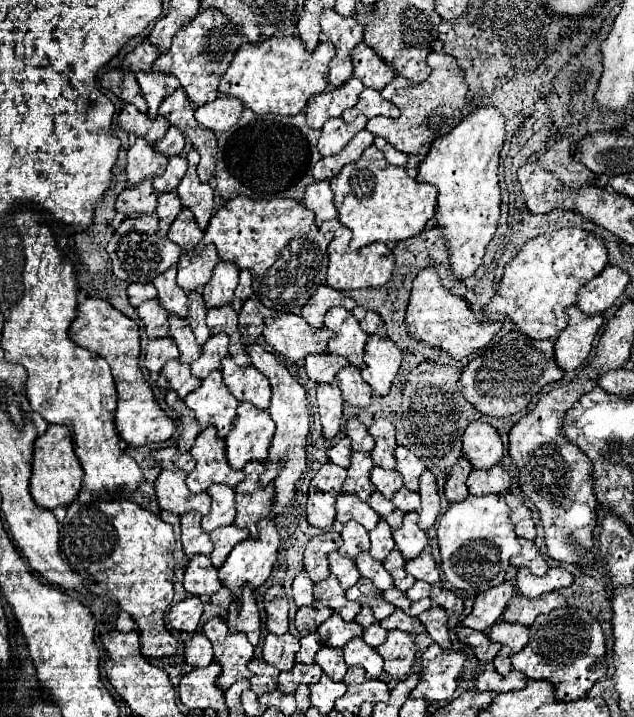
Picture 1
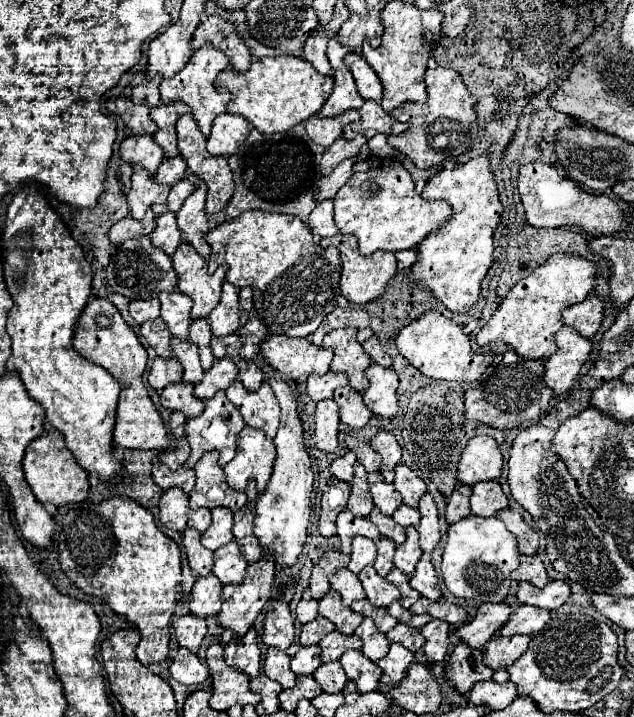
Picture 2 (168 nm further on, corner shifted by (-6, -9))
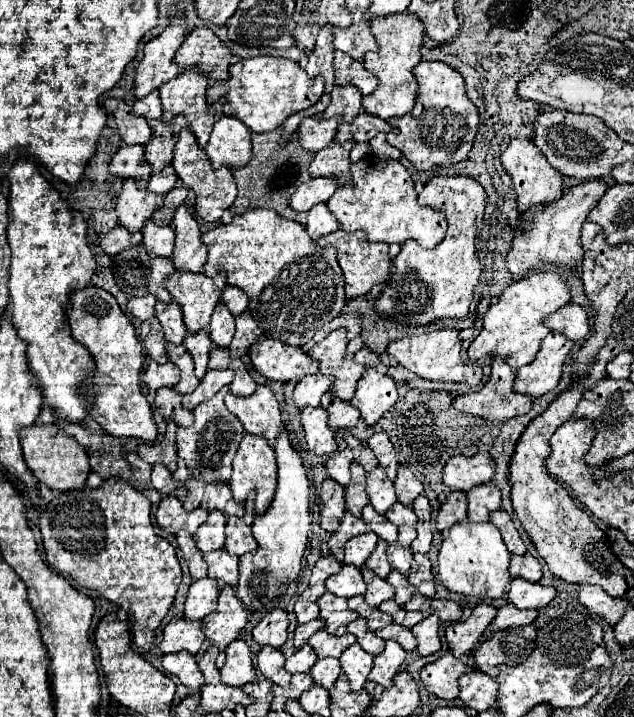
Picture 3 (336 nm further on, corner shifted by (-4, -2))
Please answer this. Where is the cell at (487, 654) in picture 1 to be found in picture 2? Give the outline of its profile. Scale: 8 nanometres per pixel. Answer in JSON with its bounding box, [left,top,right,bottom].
[444,643,492,695]

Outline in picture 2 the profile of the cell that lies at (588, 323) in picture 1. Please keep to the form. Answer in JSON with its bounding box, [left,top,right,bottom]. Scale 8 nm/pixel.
[544,327,592,395]

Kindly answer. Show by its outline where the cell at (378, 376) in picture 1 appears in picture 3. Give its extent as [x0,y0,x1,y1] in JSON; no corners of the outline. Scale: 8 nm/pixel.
[350,368,396,426]

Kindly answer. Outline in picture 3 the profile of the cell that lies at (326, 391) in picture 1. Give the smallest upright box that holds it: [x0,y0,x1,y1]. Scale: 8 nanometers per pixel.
[302,406,338,454]

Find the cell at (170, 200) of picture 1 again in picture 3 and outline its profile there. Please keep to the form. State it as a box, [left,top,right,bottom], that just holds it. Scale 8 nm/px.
[142,220,176,258]

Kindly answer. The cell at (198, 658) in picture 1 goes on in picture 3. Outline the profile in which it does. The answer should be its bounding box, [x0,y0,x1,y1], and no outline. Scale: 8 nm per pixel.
[162,652,204,690]

